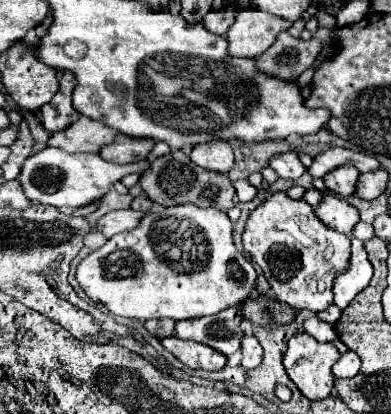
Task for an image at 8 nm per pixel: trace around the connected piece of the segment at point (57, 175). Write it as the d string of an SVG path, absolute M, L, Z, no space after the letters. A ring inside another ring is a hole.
M47 146L45 150L33 154L31 158L27 158L23 162L19 180L21 180L21 186L29 200L49 204L55 208L63 208L63 206L81 208L81 206L99 202L113 188L113 184L117 180L121 180L125 174L143 172L143 170L147 170L147 162L119 166L109 160L103 160L99 154L85 154L85 152L69 154L61 148Z

